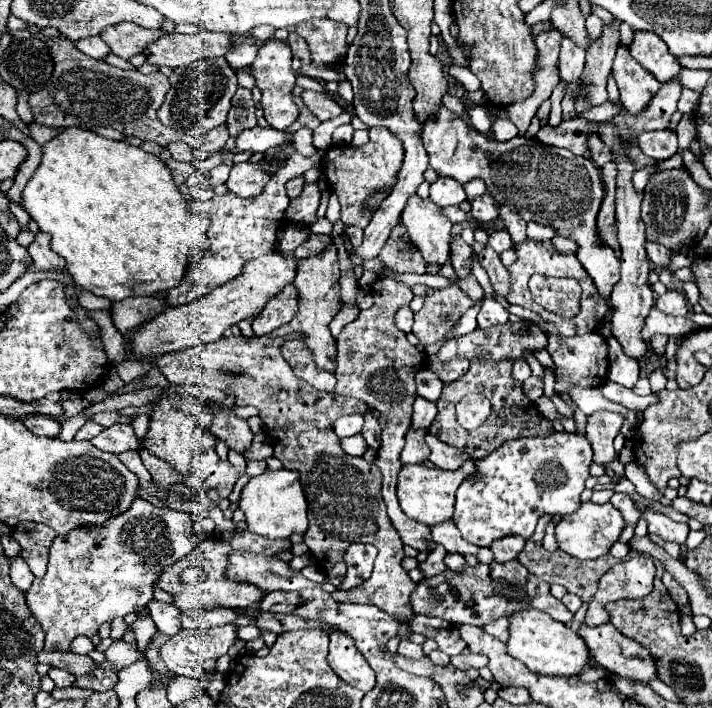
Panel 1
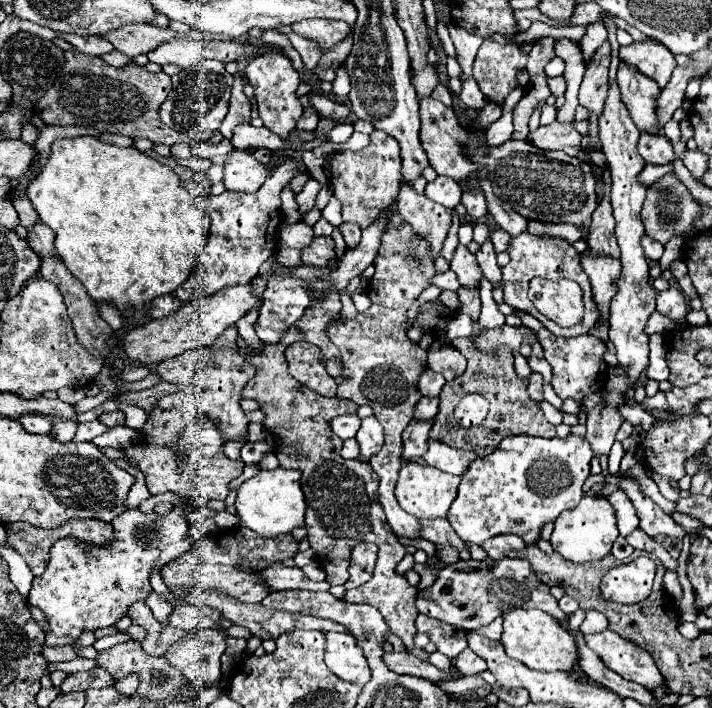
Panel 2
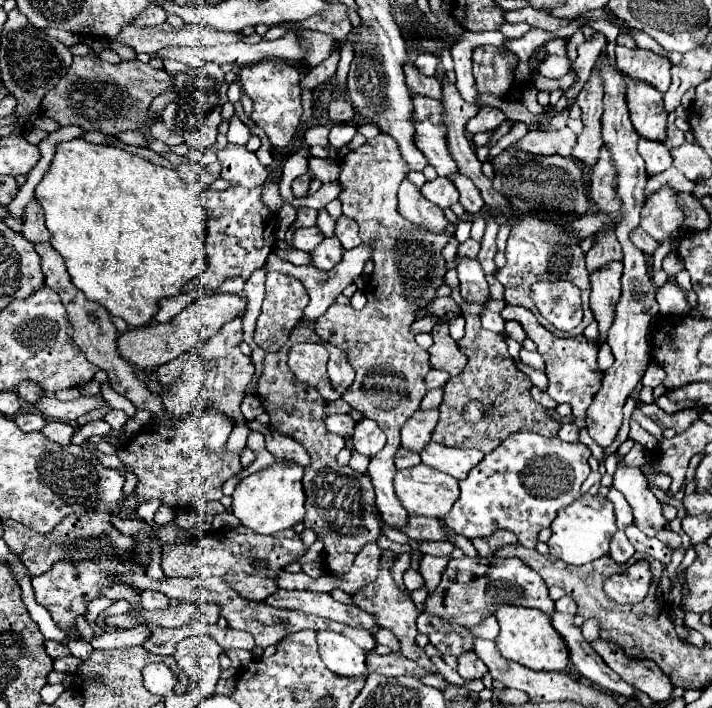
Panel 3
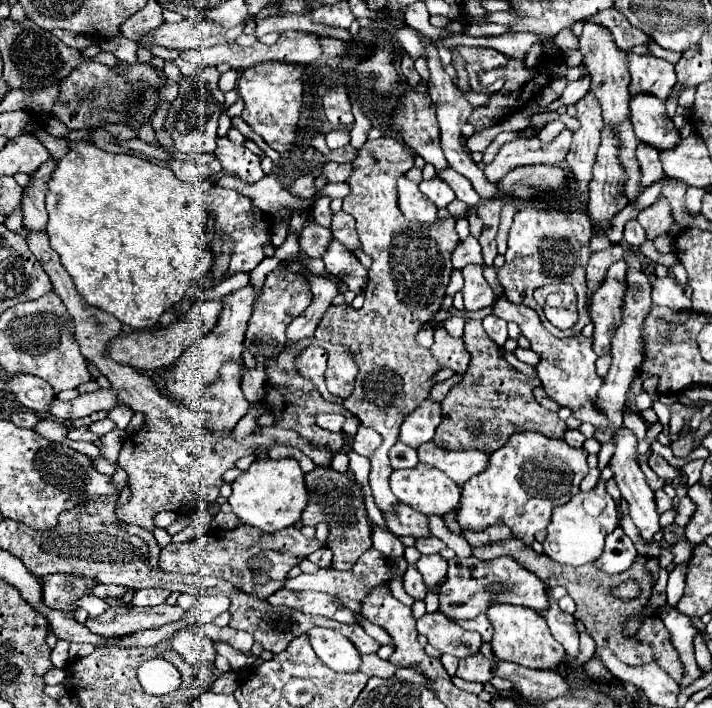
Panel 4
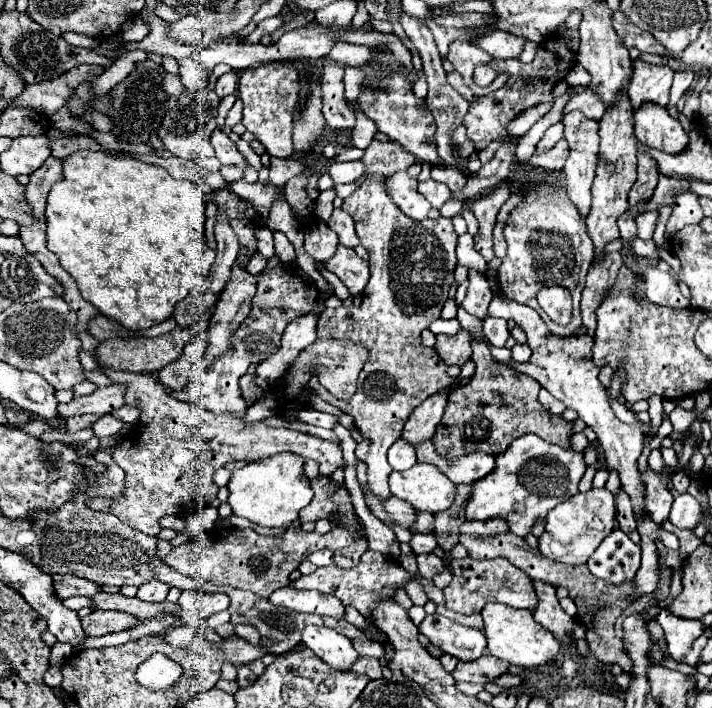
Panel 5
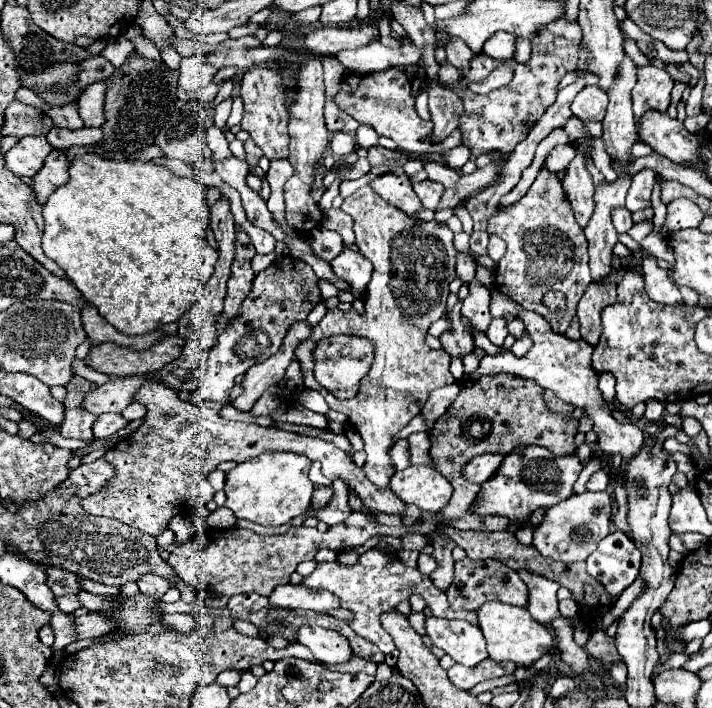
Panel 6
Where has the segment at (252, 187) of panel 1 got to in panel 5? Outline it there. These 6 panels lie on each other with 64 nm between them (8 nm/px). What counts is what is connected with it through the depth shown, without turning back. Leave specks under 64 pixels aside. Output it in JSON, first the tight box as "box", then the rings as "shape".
{"box":[212,132,258,182],"shape":[[[214,132],[212,134],[212,146],[216,150],[216,158],[222,162],[222,166],[238,166],[244,170],[244,180],[246,182],[256,182],[258,180],[258,172],[246,162],[244,154],[236,148],[234,142],[230,142],[230,138],[224,132]]]}

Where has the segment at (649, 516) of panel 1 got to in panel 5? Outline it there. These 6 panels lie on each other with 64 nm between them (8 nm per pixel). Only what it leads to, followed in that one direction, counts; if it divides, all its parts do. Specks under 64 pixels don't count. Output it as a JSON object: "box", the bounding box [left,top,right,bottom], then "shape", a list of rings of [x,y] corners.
{"box":[488,290,665,594],"shape":[[[500,290],[494,292],[488,314],[496,316],[496,318],[504,318],[504,320],[514,320],[528,336],[528,346],[532,348],[532,360],[526,362],[526,364],[512,362],[510,366],[516,368],[518,372],[538,380],[554,398],[558,398],[562,404],[566,404],[566,408],[576,410],[578,418],[584,420],[586,426],[590,426],[596,432],[598,444],[602,446],[604,456],[606,456],[606,466],[608,466],[608,470],[618,472],[622,490],[630,496],[632,506],[634,506],[634,516],[636,516],[636,522],[638,522],[642,554],[640,568],[636,572],[636,584],[638,584],[636,594],[650,594],[656,588],[659,580],[657,573],[658,555],[654,540],[658,536],[663,536],[665,530],[660,526],[656,526],[656,522],[650,516],[646,516],[646,510],[644,510],[646,492],[644,492],[644,482],[640,478],[640,470],[638,470],[638,462],[636,462],[640,452],[642,452],[644,428],[642,426],[622,424],[614,416],[614,412],[610,408],[610,402],[608,402],[608,396],[606,396],[606,388],[598,380],[598,366],[592,362],[592,344],[594,344],[594,340],[590,336],[560,338],[560,336],[550,334],[536,310],[508,300],[508,296],[504,296]]]}

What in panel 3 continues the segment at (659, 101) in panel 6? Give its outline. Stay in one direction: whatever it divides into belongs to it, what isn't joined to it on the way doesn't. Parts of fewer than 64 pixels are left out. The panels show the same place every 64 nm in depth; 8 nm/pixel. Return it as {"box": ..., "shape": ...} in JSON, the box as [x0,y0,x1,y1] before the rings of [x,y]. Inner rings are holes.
{"box":[587,20,672,92],"shape":[[[607,20],[590,21],[587,26],[594,28],[599,32],[602,32],[606,36],[608,42],[615,41],[616,39],[614,33],[617,33],[617,27],[612,25]],[[618,46],[616,58],[618,58],[618,68],[624,74],[644,80],[644,82],[656,86],[660,92],[668,90],[672,62],[666,56],[660,56],[660,54],[656,54],[652,50],[644,50],[644,48]]]}

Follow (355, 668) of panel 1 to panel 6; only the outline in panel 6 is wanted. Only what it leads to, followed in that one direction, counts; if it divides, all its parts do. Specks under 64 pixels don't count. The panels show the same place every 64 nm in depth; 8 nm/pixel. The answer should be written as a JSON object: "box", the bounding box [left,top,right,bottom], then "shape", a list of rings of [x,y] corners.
{"box":[298,626,354,664],"shape":[[[302,626],[298,630],[298,642],[310,648],[314,658],[324,664],[344,664],[354,656],[348,640],[340,632],[322,626]]]}

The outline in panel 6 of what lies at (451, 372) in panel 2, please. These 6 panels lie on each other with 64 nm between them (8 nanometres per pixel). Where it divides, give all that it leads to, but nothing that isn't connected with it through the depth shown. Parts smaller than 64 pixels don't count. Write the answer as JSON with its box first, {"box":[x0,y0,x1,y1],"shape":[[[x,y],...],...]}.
{"box":[440,302,474,359],"shape":[[[457,302],[454,306],[454,310],[450,312],[450,322],[452,322],[452,330],[450,332],[444,332],[440,336],[440,342],[442,342],[442,350],[450,356],[450,358],[460,357],[463,359],[466,355],[470,354],[474,350],[474,339],[472,332],[468,328],[469,332],[465,330],[465,326],[462,326],[460,322],[460,312],[462,303]]]}

